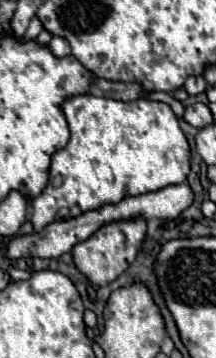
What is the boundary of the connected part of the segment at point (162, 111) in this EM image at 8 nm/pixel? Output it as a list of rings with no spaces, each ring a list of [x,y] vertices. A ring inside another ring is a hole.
[[[75,95],[63,103],[63,111],[69,121],[71,139],[67,147],[57,151],[51,159],[49,181],[61,181],[61,185],[49,183],[45,191],[31,199],[31,221],[35,231],[41,231],[45,225],[59,221],[57,211],[67,207],[71,217],[77,217],[85,211],[101,209],[103,205],[115,205],[123,201],[127,195],[143,195],[151,191],[159,191],[169,185],[179,185],[189,175],[189,143],[177,125],[177,115],[171,111],[167,103],[159,101],[113,101],[95,95]]]

